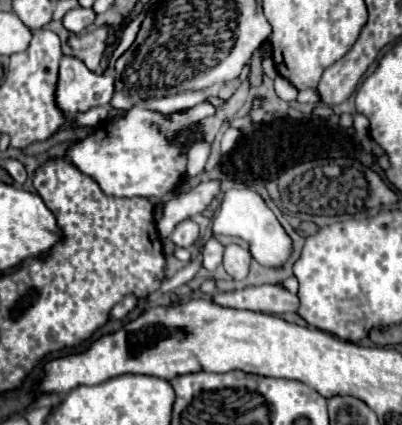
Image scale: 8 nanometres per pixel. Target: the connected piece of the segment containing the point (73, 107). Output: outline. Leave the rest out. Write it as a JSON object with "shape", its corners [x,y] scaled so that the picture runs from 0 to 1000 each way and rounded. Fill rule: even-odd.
{"shape":[[[164,129],[149,144],[134,238],[164,275],[184,275],[229,252],[269,252],[284,224],[284,186],[269,172],[229,172],[199,139]]]}

